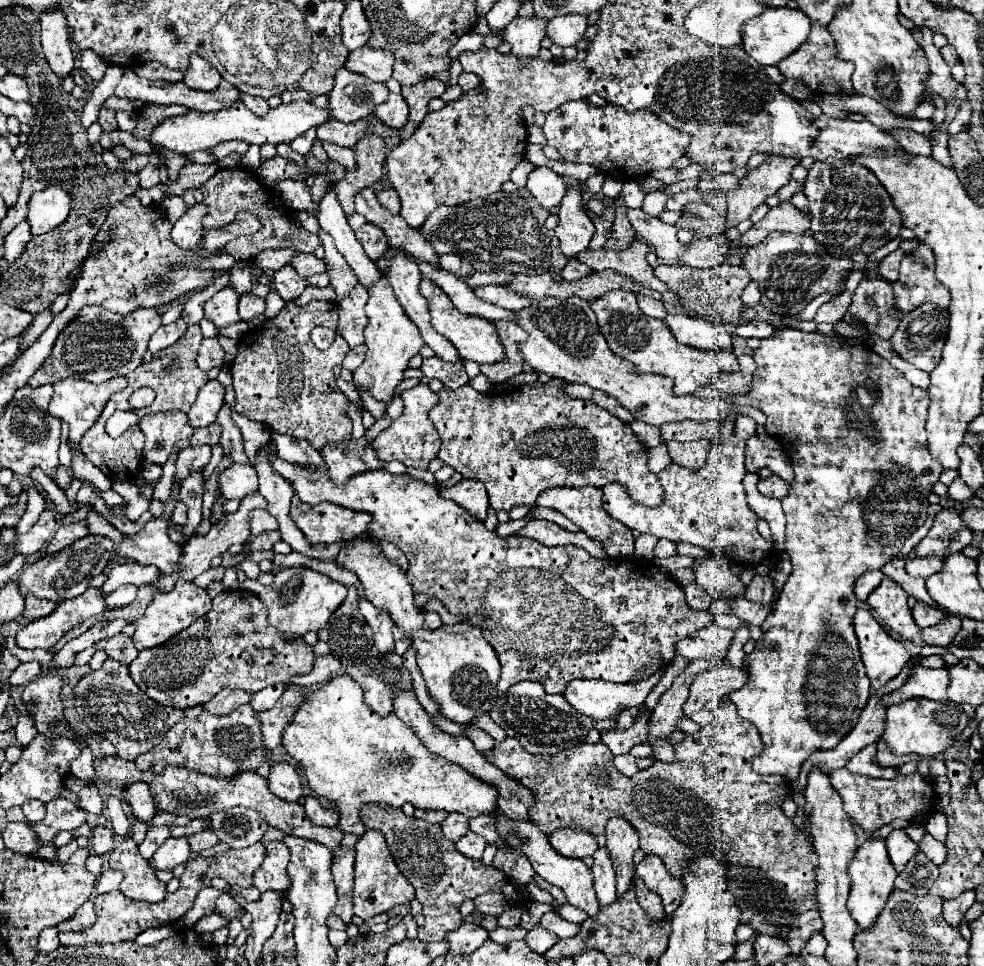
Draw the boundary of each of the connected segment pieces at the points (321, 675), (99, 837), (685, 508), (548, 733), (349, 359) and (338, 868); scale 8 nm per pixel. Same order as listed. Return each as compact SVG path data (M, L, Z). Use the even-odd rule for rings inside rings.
M324 655L324 657L316 657L312 673L292 677L290 681L292 681L294 685L300 685L300 687L320 685L320 683L328 681L332 675L336 675L336 671L338 671L338 669L340 669L340 661L338 661L336 657L332 657L332 655Z
M94 827L90 835L90 845L96 855L104 855L112 849L112 831L108 827Z
M732 435L728 439L716 437L708 461L698 471L688 471L676 463L668 465L658 473L658 479L664 489L664 501L658 507L646 507L628 497L628 491L620 483L608 483L602 487L602 507L604 511L624 523L628 529L640 533L656 535L658 539L686 541L706 549L712 555L726 557L728 561L738 563L740 567L756 567L762 561L770 561L776 553L760 537L756 523L758 517L748 509L743 479L745 469L746 441Z
M520 681L518 685L512 685L512 689L502 693L496 705L492 705L490 717L506 731L508 737L518 739L528 753L536 755L556 755L564 749L572 749L584 743L590 727L596 725L596 721L590 723L588 717L576 713L562 695L546 693L536 681Z
M362 343L362 345L358 345L358 347L352 347L352 349L350 349L350 353L346 355L346 359L344 359L342 367L344 367L344 369L354 371L356 367L360 367L360 365L362 365L364 355L366 355L366 345L364 345L364 343Z
M338 847L334 851L334 863L332 863L332 875L334 885L338 893L338 903L334 907L334 915L338 915L342 921L350 923L352 913L352 881L354 881L354 849Z

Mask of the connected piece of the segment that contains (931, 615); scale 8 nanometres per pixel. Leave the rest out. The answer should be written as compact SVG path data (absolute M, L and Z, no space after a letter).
M916 603L912 607L912 617L914 617L916 625L920 625L922 629L926 629L926 627L932 627L932 625L940 623L946 615L940 609L932 609L932 607L924 605L924 603Z

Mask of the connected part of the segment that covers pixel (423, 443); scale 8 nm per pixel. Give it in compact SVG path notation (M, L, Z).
M424 383L402 391L402 401L404 401L404 413L390 423L388 429L384 429L374 441L372 447L380 461L402 461L406 467L416 467L416 469L426 469L428 463L438 455L440 451L440 437L428 419L428 411L436 405L438 395Z

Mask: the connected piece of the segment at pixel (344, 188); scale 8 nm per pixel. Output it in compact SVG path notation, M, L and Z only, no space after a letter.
M368 133L362 137L354 147L356 157L356 171L346 173L344 179L334 183L334 193L340 199L340 205L346 215L352 215L354 209L354 197L366 187L372 187L376 181L382 179L382 167L386 161L386 143L384 137L378 133Z

